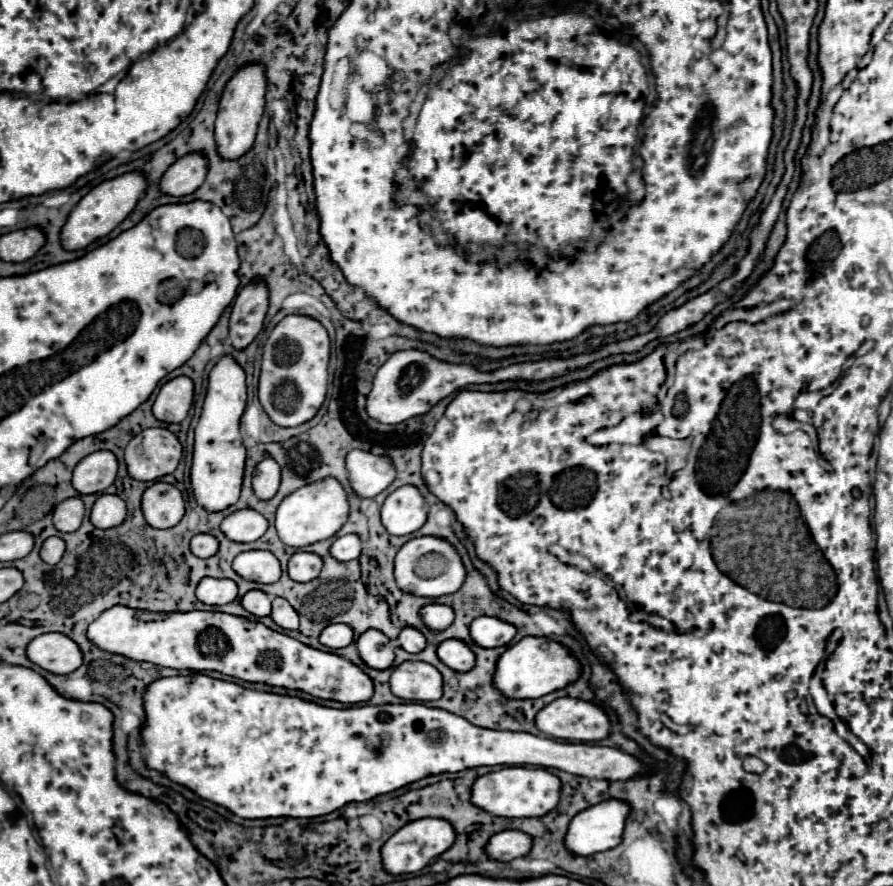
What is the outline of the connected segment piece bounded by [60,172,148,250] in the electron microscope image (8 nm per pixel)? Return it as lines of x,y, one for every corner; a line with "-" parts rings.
126,172
122,176
116,176
112,180
106,180
98,186
94,186
76,204
76,208
70,212
68,222
66,222
66,226
62,228
62,234
60,234
62,246
66,250
78,250
78,248
86,248
96,238
110,234
134,210
136,202
146,192
146,188
148,188
148,180
146,180
144,172

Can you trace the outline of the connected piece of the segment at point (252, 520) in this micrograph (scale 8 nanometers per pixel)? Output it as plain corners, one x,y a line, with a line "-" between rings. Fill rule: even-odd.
250,508
236,510
222,520
222,532
234,542
254,542
268,528
268,520

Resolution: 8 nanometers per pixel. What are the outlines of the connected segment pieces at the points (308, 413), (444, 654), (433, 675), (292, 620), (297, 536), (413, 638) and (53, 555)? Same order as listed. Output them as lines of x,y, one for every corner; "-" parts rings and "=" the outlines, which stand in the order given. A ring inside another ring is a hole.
290,314
270,332
260,364
258,398
270,420
278,426
300,426
316,416
328,388
330,338
326,328
300,314
=
458,638
444,640
438,646
438,658
446,666
454,668
456,672
466,672
474,666
474,652
470,650
470,646
464,640
458,640
=
418,662
416,666
418,670
414,670
414,700
418,702
428,702
428,700
438,700
442,696
442,686
444,686
444,678
438,672
438,668
434,668
428,662
=
284,598
272,600
272,614
270,616
284,630
298,630
298,614
=
324,478
298,488
280,502
276,510
276,530
284,544
302,548
334,536
346,524
348,516
350,516
350,504
344,488
336,478
=
406,626
400,636
398,636
398,644
406,650
406,652
420,652
426,646
426,638
418,628
=
52,536
42,544
40,556
46,564
58,564
58,560
64,556
64,552
66,552
66,542
58,536

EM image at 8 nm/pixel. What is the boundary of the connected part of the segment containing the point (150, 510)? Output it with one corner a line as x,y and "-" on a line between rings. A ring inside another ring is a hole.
155,481
142,496
142,512
150,526
172,528
186,512
182,492
172,484

